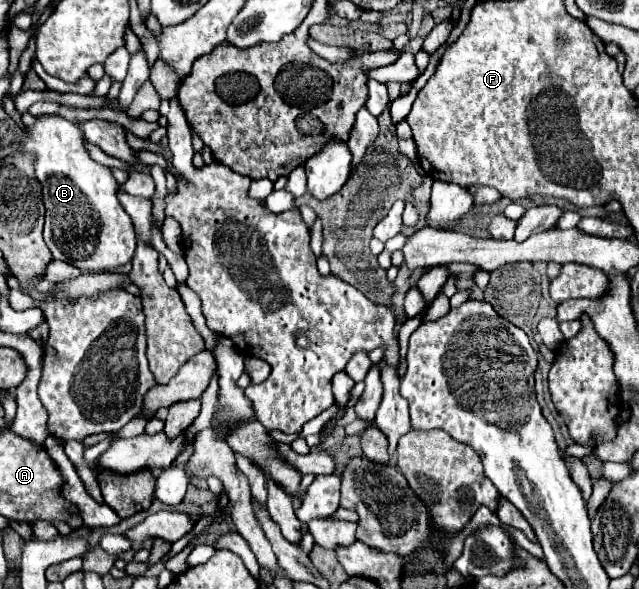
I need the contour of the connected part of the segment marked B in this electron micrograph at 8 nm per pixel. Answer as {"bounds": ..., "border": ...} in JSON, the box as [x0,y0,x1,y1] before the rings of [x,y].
{"bounds":[20,115,134,271],"border":[[[38,115],[20,153],[34,157],[34,173],[42,185],[46,207],[44,241],[52,257],[86,271],[116,269],[134,255],[134,225],[116,197],[118,183],[110,167],[96,163],[84,143],[82,131],[62,115]]]}

